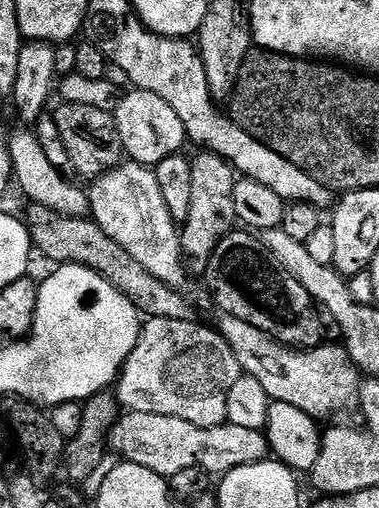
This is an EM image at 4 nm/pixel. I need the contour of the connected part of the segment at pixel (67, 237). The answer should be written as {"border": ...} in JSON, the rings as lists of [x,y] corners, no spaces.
{"border":[[[30,204],[28,208],[29,210],[23,213],[23,220],[29,226],[29,237],[33,240],[33,248],[38,254],[42,253],[47,260],[53,261],[52,263],[57,265],[82,265],[103,275],[103,279],[107,279],[120,293],[127,295],[127,299],[131,299],[137,312],[146,318],[194,320],[193,305],[184,297],[186,294],[180,289],[173,289],[167,283],[163,283],[163,279],[155,279],[155,275],[151,275],[151,271],[147,271],[147,267],[143,267],[143,263],[138,263],[132,255],[127,255],[127,251],[123,251],[123,247],[119,247],[119,243],[115,243],[115,239],[111,239],[111,235],[107,235],[107,231],[103,231],[103,227],[99,227],[96,221],[88,216],[68,217],[59,211],[51,211],[51,207],[42,205]]]}

